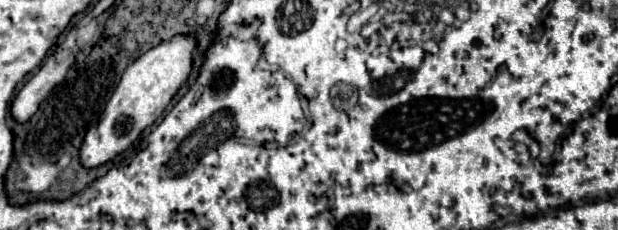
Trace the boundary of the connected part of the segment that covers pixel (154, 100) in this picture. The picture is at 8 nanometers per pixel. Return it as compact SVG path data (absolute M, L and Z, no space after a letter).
M178 35L140 55L132 65L128 65L110 101L106 103L98 125L92 127L80 143L80 165L84 169L94 169L112 161L116 155L126 151L148 125L152 125L162 115L174 93L180 89L180 85L188 79L192 71L194 49L194 37Z

